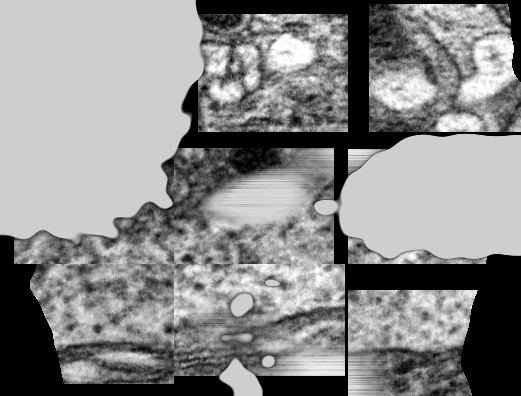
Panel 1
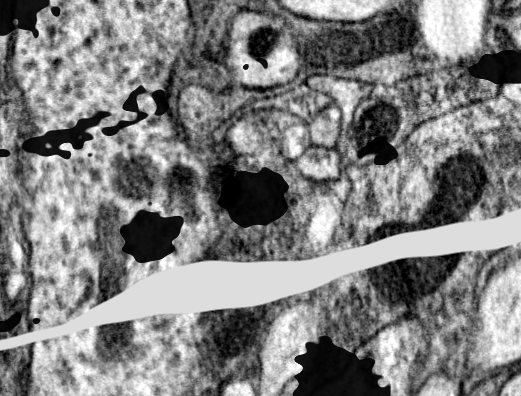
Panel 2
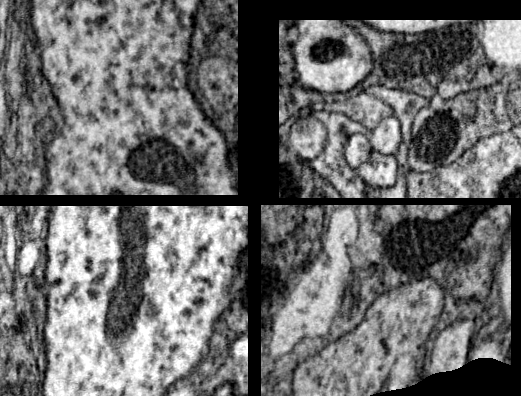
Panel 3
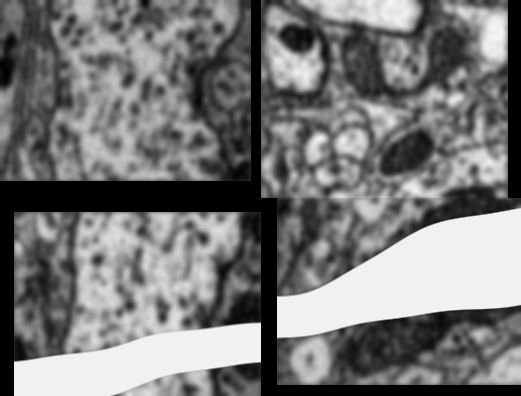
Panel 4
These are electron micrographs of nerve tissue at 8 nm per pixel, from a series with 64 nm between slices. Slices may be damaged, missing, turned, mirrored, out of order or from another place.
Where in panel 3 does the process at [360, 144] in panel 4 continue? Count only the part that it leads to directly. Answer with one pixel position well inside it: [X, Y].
[386, 140]

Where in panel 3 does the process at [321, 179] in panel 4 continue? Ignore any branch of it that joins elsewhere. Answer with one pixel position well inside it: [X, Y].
[381, 171]

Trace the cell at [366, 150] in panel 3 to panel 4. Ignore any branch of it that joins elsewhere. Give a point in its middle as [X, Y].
[317, 149]

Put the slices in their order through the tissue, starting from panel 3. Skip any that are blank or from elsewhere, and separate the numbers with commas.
3, 2, 1, 4

